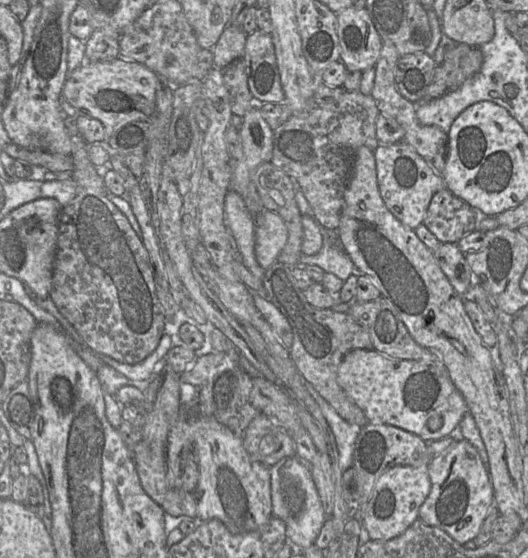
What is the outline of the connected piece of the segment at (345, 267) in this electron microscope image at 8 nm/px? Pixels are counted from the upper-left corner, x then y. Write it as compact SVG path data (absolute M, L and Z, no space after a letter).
M324 235L323 247L315 255L301 254L297 266L317 265L325 272L336 275L343 282L346 281L351 275L363 275L358 272L351 258L342 249L339 243L334 243L334 239Z

